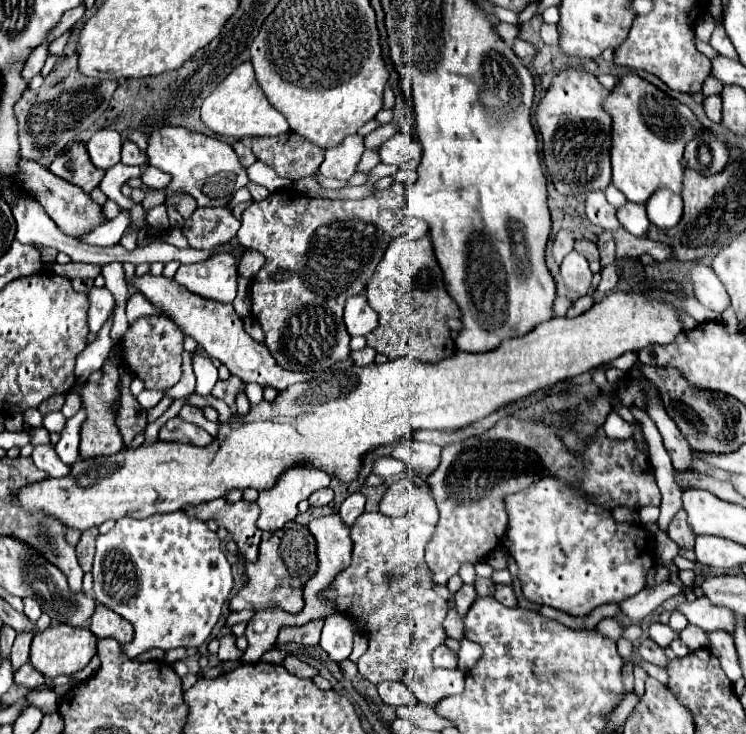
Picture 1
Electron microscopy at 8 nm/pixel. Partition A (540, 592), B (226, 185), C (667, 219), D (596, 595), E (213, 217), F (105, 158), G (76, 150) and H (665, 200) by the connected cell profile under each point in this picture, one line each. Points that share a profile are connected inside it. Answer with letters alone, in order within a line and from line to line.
A D
B
C H
E
F
G

